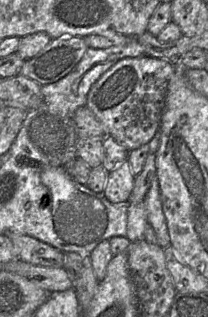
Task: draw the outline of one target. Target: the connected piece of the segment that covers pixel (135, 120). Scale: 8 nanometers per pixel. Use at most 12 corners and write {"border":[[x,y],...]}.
{"border":[[123,58],[86,106],[129,152],[158,133],[175,62]]}

